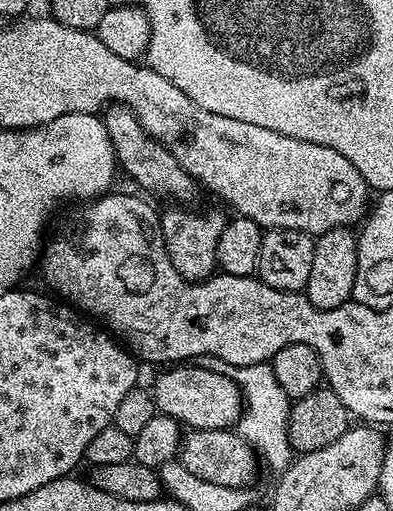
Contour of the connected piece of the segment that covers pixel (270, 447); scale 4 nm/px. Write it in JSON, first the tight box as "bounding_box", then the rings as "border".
{"bounding_box":[210,359,294,474],"border":[[[213,359],[210,367],[218,374],[226,374],[240,387],[244,396],[244,412],[240,415],[238,431],[240,437],[247,442],[257,457],[269,468],[273,474],[279,474],[292,463],[294,451],[287,438],[287,424],[289,418],[290,398],[282,386],[278,386],[278,378],[274,378],[268,364],[255,364],[235,368],[230,362]]]}

